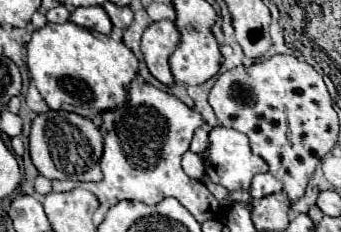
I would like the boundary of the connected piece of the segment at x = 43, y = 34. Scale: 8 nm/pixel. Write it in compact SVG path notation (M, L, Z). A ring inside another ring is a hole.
M74 22L46 24L34 30L32 40L26 44L26 64L50 110L66 110L80 116L88 116L88 110L120 108L126 102L130 82L138 74L138 60L128 46Z

